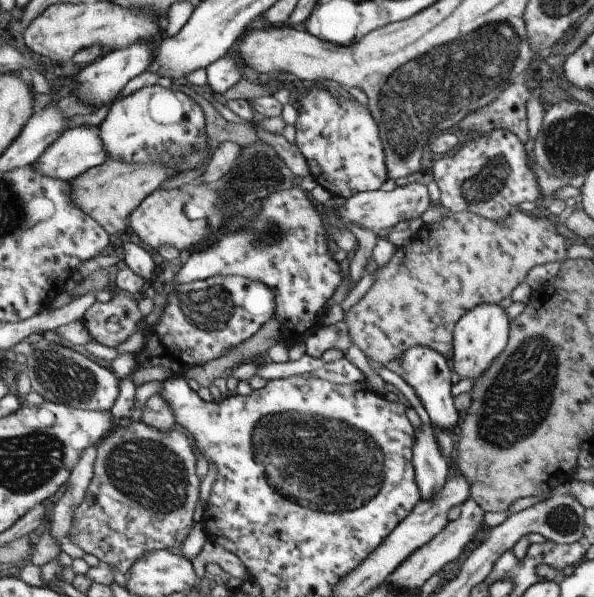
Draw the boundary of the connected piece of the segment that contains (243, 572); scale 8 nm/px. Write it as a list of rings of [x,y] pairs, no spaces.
[[[210,540],[204,545],[204,551],[199,553],[195,559],[191,559],[191,563],[193,563],[193,567],[197,571],[197,577],[200,580],[203,580],[207,563],[216,563],[231,576],[239,577],[243,581],[251,577],[239,556],[229,551],[229,549],[225,549],[223,545],[213,543]]]

